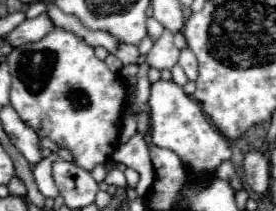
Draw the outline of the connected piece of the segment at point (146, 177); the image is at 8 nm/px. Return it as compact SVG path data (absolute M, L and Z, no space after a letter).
M137 133L133 135L125 145L119 145L117 151L111 155L113 163L123 163L125 167L135 169L141 179L135 187L137 195L147 195L153 181L155 181L155 171L153 171L153 163L149 159L149 149L147 149L147 141Z

